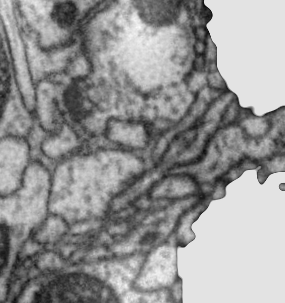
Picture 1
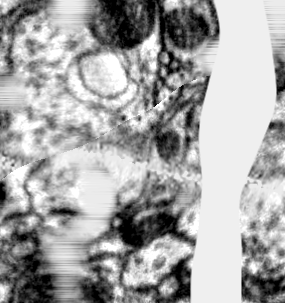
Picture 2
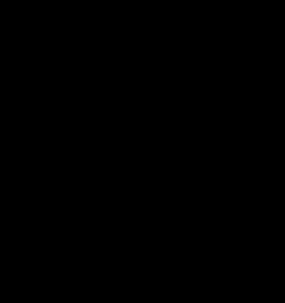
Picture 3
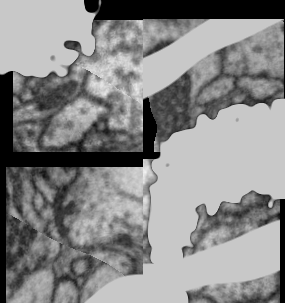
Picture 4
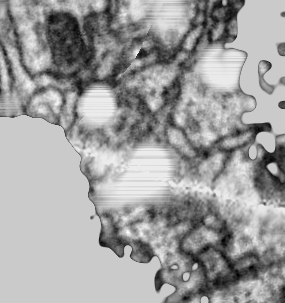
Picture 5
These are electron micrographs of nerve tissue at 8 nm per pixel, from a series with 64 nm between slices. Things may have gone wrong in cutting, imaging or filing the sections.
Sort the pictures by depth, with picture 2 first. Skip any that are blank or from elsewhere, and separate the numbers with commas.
2, 4, 1, 5

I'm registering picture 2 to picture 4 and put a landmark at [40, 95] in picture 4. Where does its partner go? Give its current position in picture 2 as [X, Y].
[132, 226]

